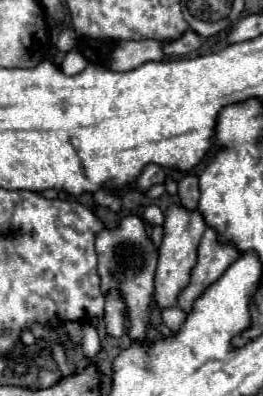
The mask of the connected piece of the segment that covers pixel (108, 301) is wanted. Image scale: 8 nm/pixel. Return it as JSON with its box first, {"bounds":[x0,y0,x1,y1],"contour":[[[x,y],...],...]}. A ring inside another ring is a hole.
{"bounds":[105,292,125,336],"contour":[[[109,292],[105,296],[105,320],[107,332],[111,336],[121,336],[125,332],[125,316],[123,316],[123,302],[117,292]]]}

